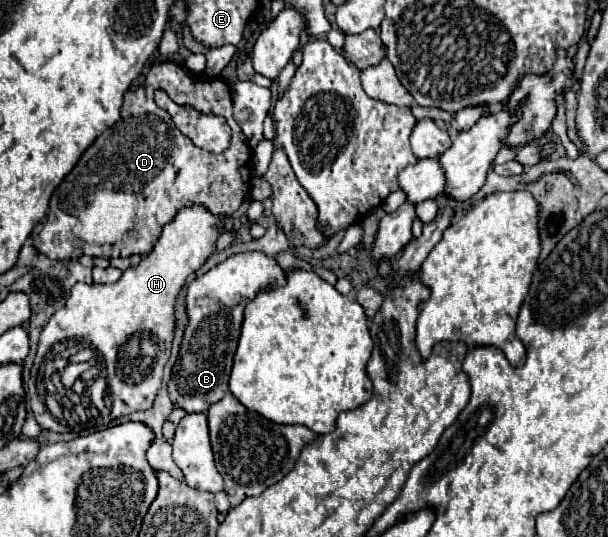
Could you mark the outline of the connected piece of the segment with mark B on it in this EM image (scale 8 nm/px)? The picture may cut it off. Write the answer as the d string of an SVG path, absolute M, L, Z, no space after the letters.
M253 250L229 256L227 260L223 260L209 272L197 276L189 284L189 324L179 350L179 360L175 362L169 380L169 396L175 406L181 406L189 414L205 412L211 404L219 402L227 394L233 356L239 342L239 330L243 324L243 310L259 292L263 292L265 288L273 288L275 278L283 278L283 282L287 282L285 272L277 264L275 256L267 256L265 252Z

